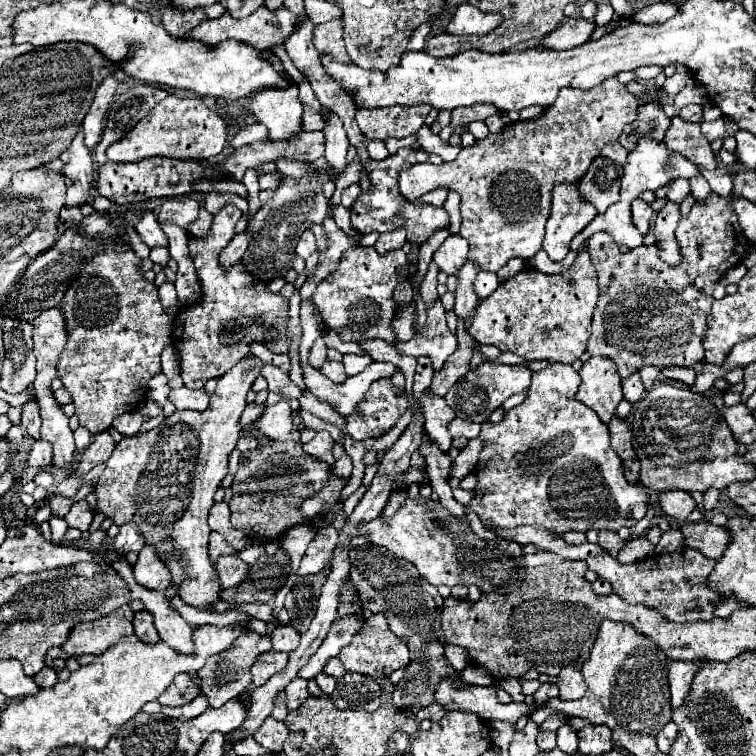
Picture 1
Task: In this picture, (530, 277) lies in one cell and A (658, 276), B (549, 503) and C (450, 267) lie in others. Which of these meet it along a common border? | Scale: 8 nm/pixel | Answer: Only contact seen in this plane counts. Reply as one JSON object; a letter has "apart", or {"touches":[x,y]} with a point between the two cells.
{"A":{"touches":[597,296]},"B":{"touches":[560,362]},"C":"apart"}

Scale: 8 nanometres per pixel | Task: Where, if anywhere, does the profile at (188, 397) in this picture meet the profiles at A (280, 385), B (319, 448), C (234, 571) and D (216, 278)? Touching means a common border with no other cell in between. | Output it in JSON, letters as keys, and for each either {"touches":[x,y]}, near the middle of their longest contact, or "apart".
{"A":"apart","B":"apart","C":"apart","D":{"touches":[193,388]}}

